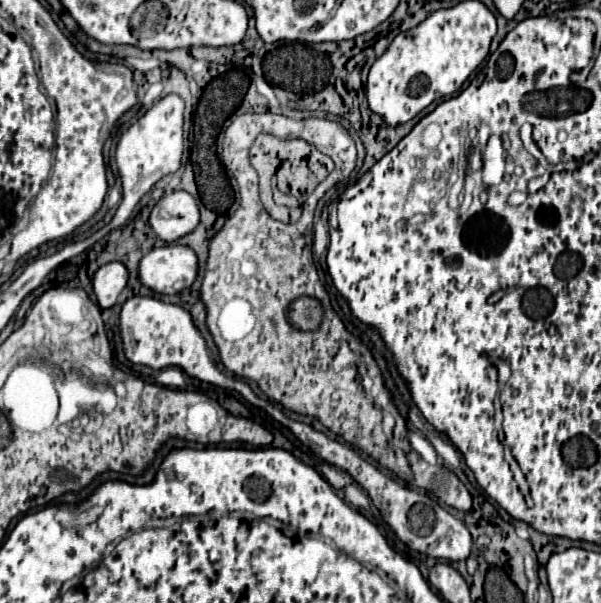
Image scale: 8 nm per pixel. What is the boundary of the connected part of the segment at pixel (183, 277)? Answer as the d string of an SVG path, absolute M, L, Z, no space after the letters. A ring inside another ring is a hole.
M179 244L153 248L139 266L141 282L159 294L179 294L195 282L197 274L197 254Z

